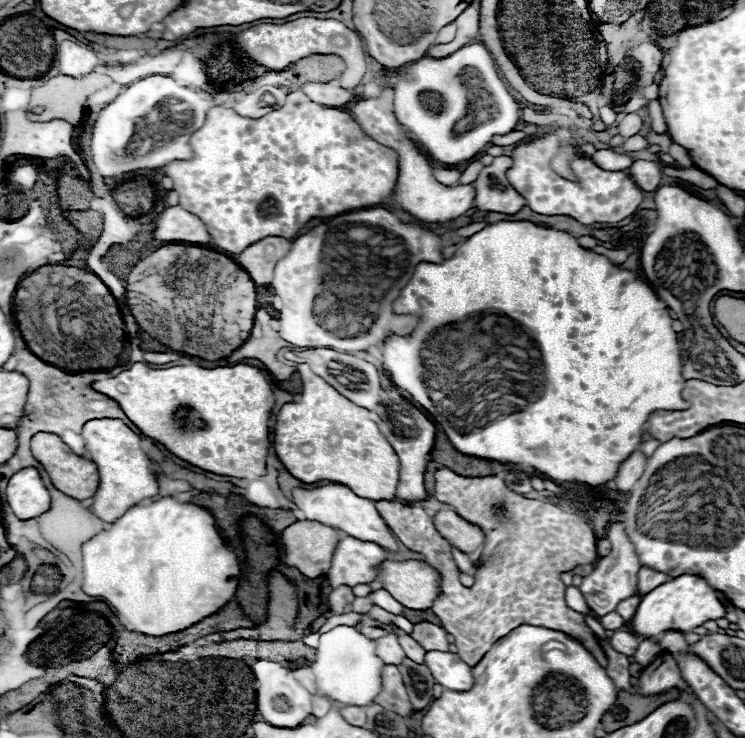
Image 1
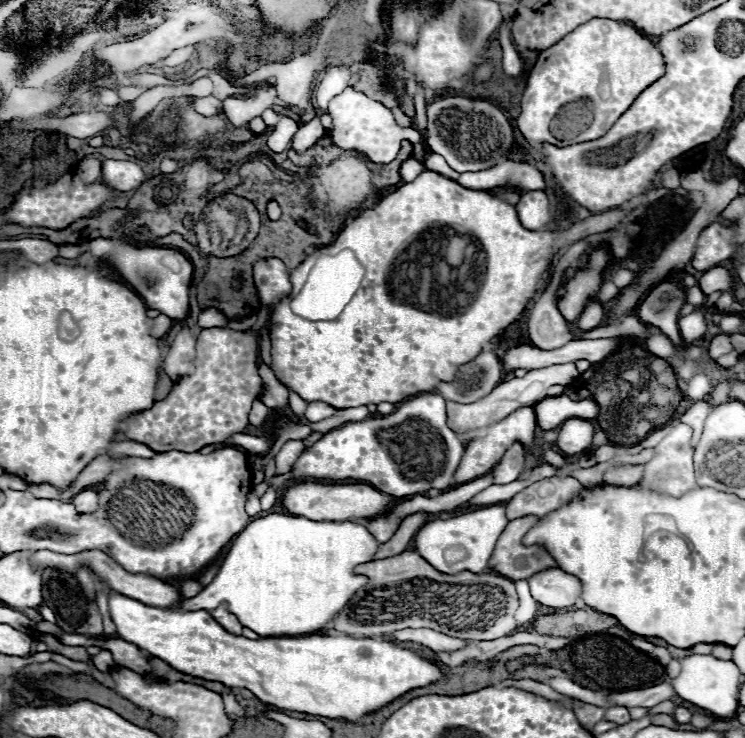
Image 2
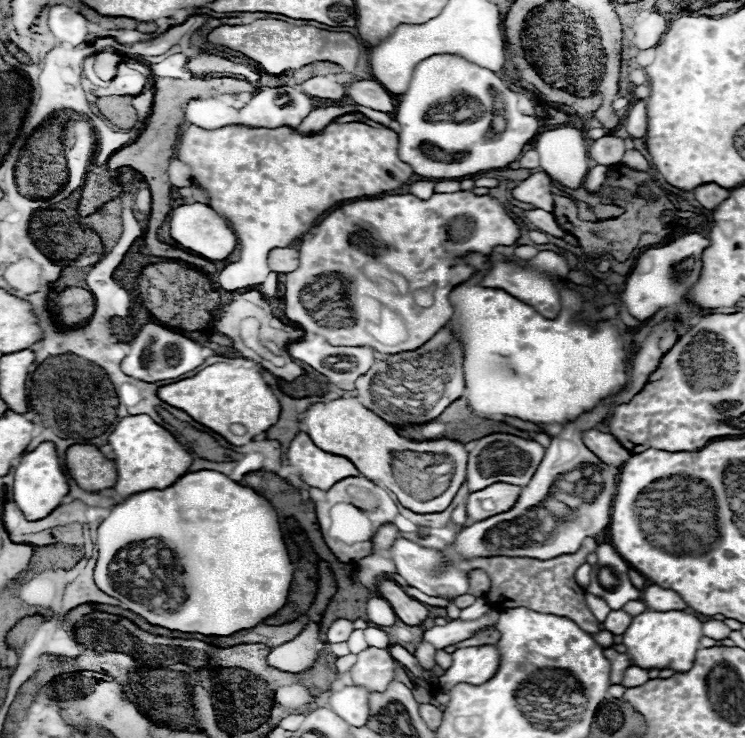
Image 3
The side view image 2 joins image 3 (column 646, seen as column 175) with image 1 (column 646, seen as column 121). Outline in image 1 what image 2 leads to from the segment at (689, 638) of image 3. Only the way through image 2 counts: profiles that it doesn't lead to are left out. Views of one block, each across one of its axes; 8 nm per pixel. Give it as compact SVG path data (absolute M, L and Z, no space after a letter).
M682 574L682 576L670 578L668 582L660 584L652 592L644 594L640 598L640 606L638 606L638 612L634 614L634 620L630 620L630 626L642 638L656 638L666 630L688 632L696 626L702 626L706 620L724 618L724 614L726 614L724 604L718 600L716 590L710 588L704 578L694 574Z

